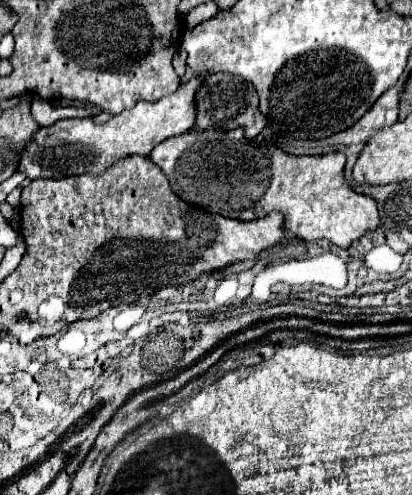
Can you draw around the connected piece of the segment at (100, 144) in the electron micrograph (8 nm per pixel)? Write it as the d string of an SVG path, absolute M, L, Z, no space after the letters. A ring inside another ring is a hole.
M191 79L189 83L179 85L173 95L157 103L139 101L133 109L127 109L101 125L95 125L91 119L61 119L49 127L41 127L23 147L17 173L23 173L29 179L49 179L81 173L95 175L103 173L111 163L125 155L135 153L147 157L151 149L161 141L181 135L193 127L195 91L199 85L201 79Z

